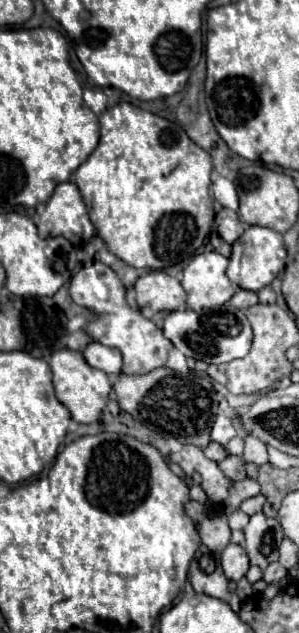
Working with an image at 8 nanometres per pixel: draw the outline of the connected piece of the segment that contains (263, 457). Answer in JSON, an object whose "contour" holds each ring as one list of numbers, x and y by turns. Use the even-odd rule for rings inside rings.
{"contour":[[247,436,247,438,245,438,243,460,245,460,245,462,253,462,253,464,263,464,263,462,267,462,267,450,263,448,263,442,257,440,255,436]]}

